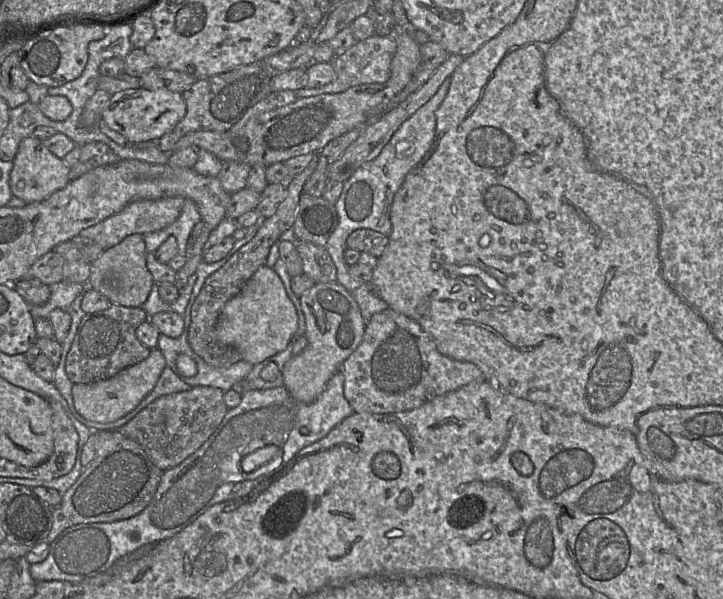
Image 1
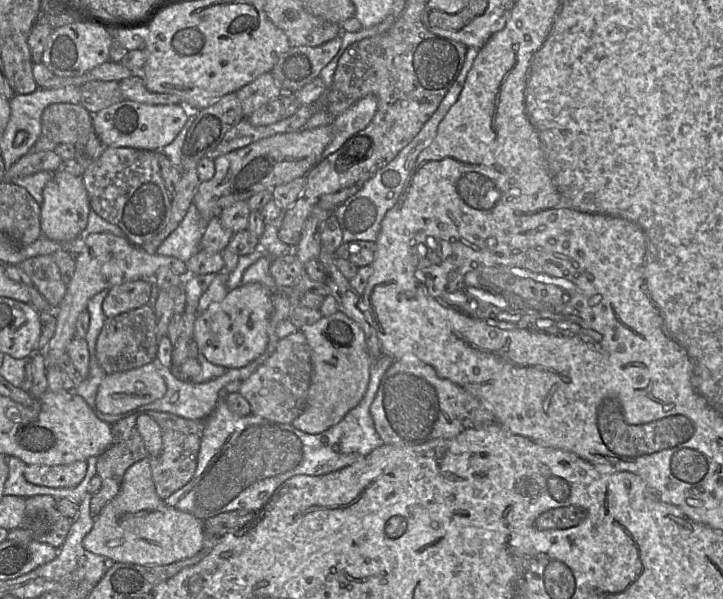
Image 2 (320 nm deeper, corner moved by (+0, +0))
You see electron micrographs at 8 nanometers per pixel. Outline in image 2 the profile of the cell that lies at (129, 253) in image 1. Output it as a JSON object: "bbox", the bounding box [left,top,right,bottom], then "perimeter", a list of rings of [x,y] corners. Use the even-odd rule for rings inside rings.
{"bbox":[142,124,332,254],"perimeter":[[[332,124],[314,129],[302,128],[296,132],[275,134],[231,151],[214,159],[215,174],[212,179],[200,181],[197,168],[180,172],[177,190],[171,199],[171,216],[163,229],[142,248],[156,254],[158,246],[179,225],[193,203],[206,223],[219,217],[221,211],[238,201],[247,201],[253,195],[273,190],[276,186],[305,176],[320,160],[332,140]]]}

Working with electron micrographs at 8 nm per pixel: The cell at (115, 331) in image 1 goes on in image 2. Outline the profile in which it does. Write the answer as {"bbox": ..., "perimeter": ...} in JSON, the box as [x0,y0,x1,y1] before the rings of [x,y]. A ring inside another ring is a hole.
{"bbox":[96,304,157,374],"perimeter":[[[148,304],[113,317],[107,317],[96,343],[97,360],[107,374],[126,372],[152,362],[156,358],[157,350],[156,317],[153,307]]]}

